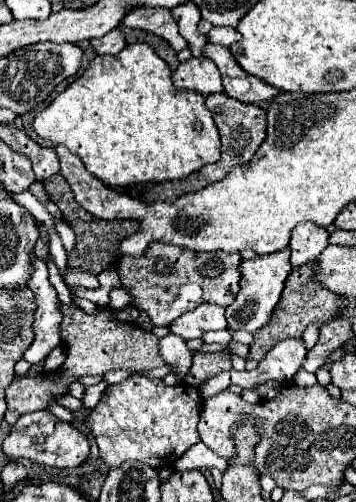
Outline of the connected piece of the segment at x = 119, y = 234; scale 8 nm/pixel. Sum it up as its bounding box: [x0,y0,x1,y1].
[44,175,140,273]

